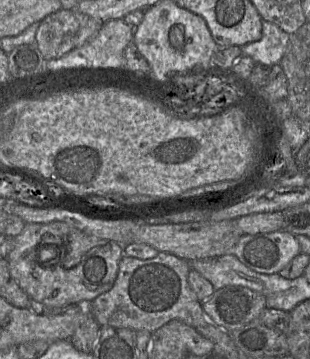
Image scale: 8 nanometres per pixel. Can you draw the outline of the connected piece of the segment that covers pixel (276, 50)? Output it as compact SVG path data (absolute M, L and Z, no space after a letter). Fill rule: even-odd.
M262 19L261 39L241 46L242 55L250 56L256 63L272 67L280 64L289 39L289 33Z

